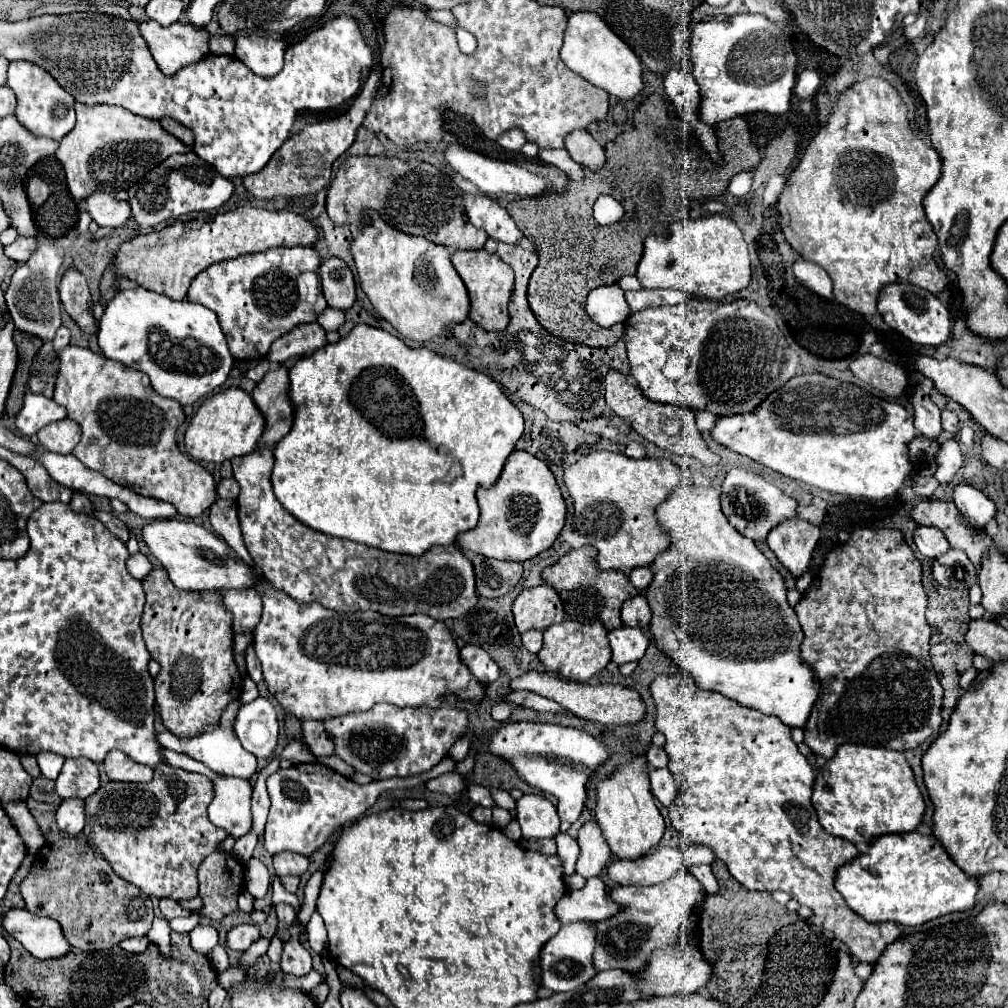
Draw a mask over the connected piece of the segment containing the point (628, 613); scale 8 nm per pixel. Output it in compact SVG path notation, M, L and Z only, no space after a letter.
M635 595L621 609L621 619L629 627L639 627L643 631L649 629L651 623L651 607L643 595Z

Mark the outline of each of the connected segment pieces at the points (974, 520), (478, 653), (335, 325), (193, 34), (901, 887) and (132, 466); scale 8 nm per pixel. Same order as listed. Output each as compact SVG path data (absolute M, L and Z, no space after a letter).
M959 483L955 487L953 503L965 515L967 523L977 529L983 529L987 525L987 521L995 517L995 511L997 511L995 503L981 489L977 489L969 483Z
M465 645L459 651L459 655L461 655L461 661L467 665L467 669L471 671L471 675L475 675L475 679L481 685L489 685L499 677L499 667L481 647Z
M327 307L323 313L319 313L317 323L319 323L325 331L337 331L337 329L345 323L345 313Z
M157 21L141 23L141 33L165 75L173 75L183 65L193 65L211 55L209 31L195 29L191 23L173 23L161 27Z
M911 831L875 839L865 855L839 869L835 887L847 905L865 921L923 925L947 913L971 911L975 907L979 879L963 873L933 835Z
M69 345L61 351L59 359L61 359L61 369L55 383L53 399L61 407L65 407L67 417L77 421L83 429L83 437L79 445L73 449L73 455L83 465L87 465L87 469L99 471L109 481L129 487L139 495L169 501L185 517L199 517L205 509L209 509L215 503L217 493L215 493L213 475L177 447L175 431L185 421L183 407L177 401L163 399L161 395L157 395L149 383L149 377L143 371L115 363L103 355L93 353L87 347Z

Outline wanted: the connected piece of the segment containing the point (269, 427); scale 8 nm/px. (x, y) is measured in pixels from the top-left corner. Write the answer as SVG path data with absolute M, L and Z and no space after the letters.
M281 365L279 369L269 371L251 395L257 407L265 413L267 423L259 447L265 443L277 443L289 431L295 413L295 407L289 399L289 369Z

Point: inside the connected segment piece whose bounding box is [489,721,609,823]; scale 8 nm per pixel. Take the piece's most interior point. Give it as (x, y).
(558, 760)

